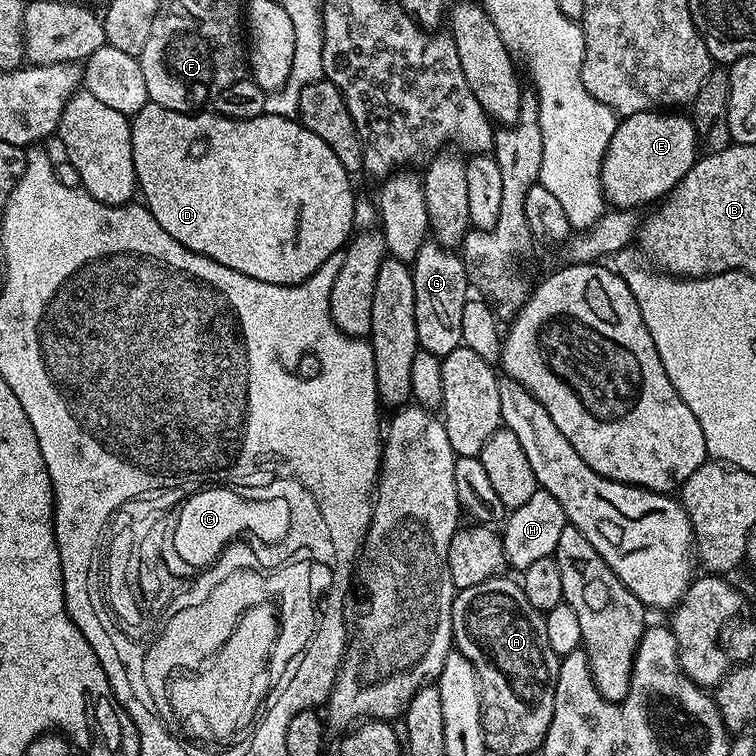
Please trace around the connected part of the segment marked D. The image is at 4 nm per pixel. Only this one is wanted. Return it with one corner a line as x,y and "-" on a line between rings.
149,103
142,110
138,110
130,120
132,126
132,153
134,154
134,170
139,195
142,197
144,207
158,218
158,226
170,234
170,238
178,238
182,246
186,246
195,252
201,252
216,260
219,264
230,266
230,270
244,272
247,276
253,276
259,280
265,280
271,284
299,284
300,281
314,274
330,258
330,254
341,251
347,245
354,232
354,210
358,199
358,193
352,189
353,177
338,162
334,150
318,138
303,124
287,116
269,116
267,114
258,118
246,118
245,120
231,120
225,116
217,116
215,111
201,110
199,112
179,112
178,110
166,110
162,106

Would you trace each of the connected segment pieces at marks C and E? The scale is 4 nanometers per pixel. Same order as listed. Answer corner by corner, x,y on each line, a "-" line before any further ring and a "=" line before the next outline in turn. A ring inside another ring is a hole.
206,492
196,496
196,500
184,508
176,533
176,546
185,560
193,564
207,563
216,554
217,548
238,531
253,527
264,539
277,539
285,533
287,522
288,508
284,508
284,504
280,504
280,508
259,502
244,504
240,496
228,496
228,492
=
657,110
626,116
617,123
613,138
605,150
600,178
604,199
613,209
640,210
643,204
650,204
654,200
663,201
676,184
686,178
690,166
694,166
698,158
698,137
691,119
687,115
679,116
680,114
676,110

